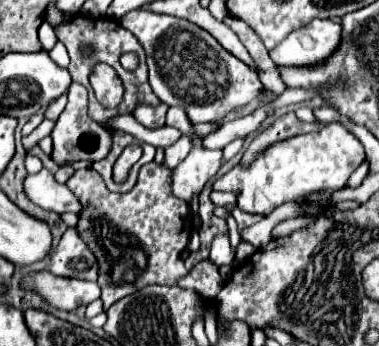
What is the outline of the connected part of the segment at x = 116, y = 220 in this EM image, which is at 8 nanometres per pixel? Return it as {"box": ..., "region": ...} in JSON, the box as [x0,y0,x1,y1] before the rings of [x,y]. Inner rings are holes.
{"box":[67,162,193,310],"region":[[[155,162],[145,164],[139,170],[135,188],[127,194],[109,192],[93,168],[77,170],[75,176],[67,180],[67,186],[83,204],[77,228],[89,248],[97,252],[97,260],[101,264],[97,282],[103,290],[101,300],[105,310],[113,302],[141,290],[143,286],[175,286],[177,278],[185,276],[187,268],[179,256],[189,244],[193,218],[189,204],[169,196],[169,168]]]}

